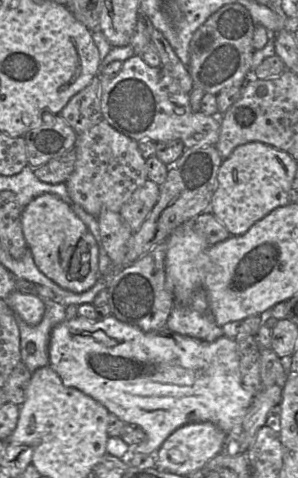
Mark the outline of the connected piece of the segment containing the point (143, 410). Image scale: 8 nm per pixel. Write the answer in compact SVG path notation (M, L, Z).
M112 314L103 319L96 320L89 320L85 317L76 316L72 319L65 319L63 322L56 325L52 329L50 336L49 366L56 371L65 386L76 388L84 394L92 397L100 402L109 413L114 414L126 424L142 428L146 434L146 439L138 446L135 446L135 451L142 452L146 455L154 455L170 434L183 425L192 422L212 422L225 432L226 435L240 435L242 432L244 417L254 398L254 395L243 385L240 373L238 346L233 338L224 335L214 342L204 342L175 333L167 327L151 332L144 332L136 326L118 320Z

